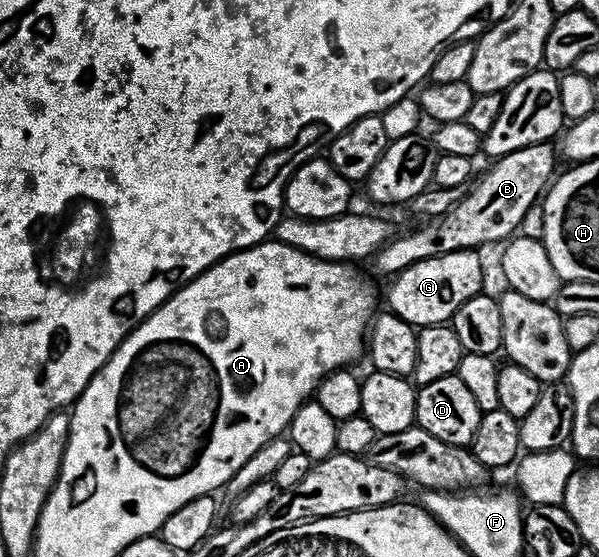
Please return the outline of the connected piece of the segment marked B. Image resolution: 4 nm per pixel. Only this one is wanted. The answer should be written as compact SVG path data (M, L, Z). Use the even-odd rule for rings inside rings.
M551 141L536 142L533 146L518 148L518 152L510 152L495 159L491 163L492 167L480 179L475 179L476 187L472 186L446 213L435 221L425 221L414 232L402 237L399 235L384 244L373 255L373 268L380 274L394 276L422 259L448 254L450 251L475 249L482 243L511 239L519 231L516 229L523 224L536 197L546 190L557 173L556 154L552 151L552 145Z

